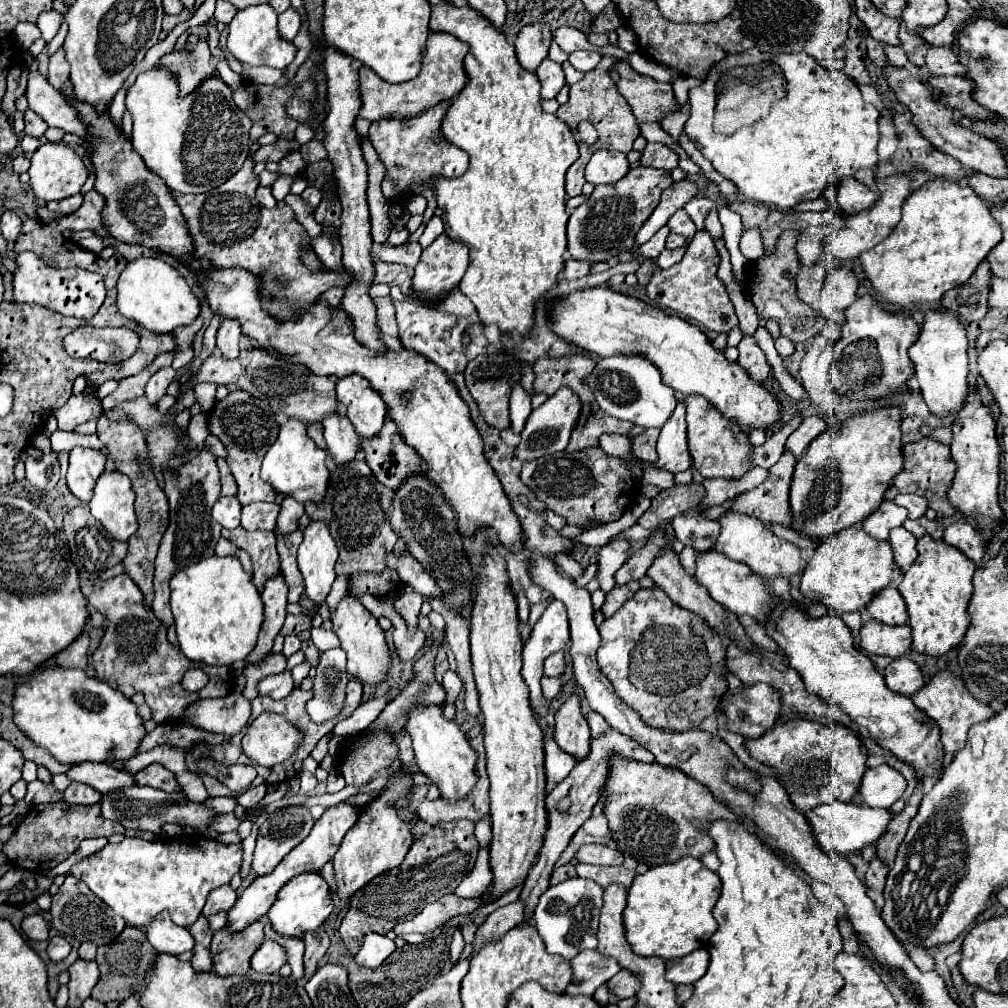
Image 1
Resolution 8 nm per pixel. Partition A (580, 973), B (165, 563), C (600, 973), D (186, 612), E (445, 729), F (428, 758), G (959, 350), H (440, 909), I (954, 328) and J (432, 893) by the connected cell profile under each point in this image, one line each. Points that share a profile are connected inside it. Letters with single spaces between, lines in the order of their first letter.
A C
B
D
E F
G I
H
J

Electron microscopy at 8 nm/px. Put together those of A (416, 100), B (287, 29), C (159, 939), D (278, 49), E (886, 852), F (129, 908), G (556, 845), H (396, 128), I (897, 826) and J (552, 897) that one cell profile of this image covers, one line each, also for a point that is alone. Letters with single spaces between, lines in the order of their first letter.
A
B
C
D
E I
F
G
H
J

